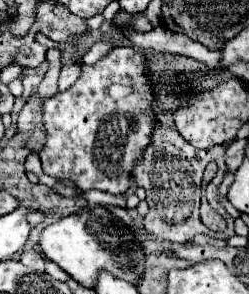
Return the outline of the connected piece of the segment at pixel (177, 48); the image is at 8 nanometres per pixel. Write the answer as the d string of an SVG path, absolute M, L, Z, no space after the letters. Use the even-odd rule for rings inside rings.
M155 27L151 33L131 33L129 39L145 51L185 55L185 57L197 59L199 63L203 63L211 69L217 69L217 65L221 65L221 51L211 51L205 45L189 41L189 37L185 37L185 35L171 33L163 27Z

